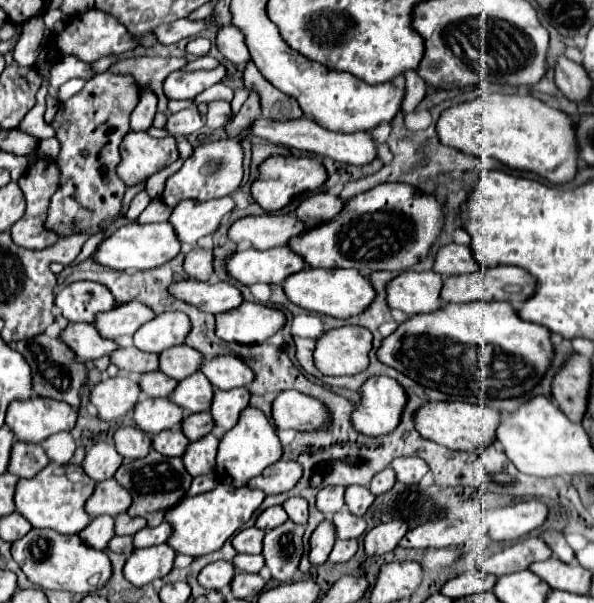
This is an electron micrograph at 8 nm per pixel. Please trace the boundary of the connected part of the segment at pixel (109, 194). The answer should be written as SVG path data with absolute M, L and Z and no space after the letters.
M105 71L105 73L89 79L79 93L75 93L71 99L67 99L67 103L59 105L57 115L51 121L51 127L55 129L57 139L61 141L61 153L57 157L57 165L61 167L61 185L49 203L49 217L47 217L49 229L57 229L57 233L69 235L69 233L73 233L73 227L77 229L77 233L81 233L81 231L99 227L101 221L107 221L107 223L95 231L107 229L113 223L113 217L117 217L117 213L121 209L121 199L123 199L123 191L125 191L125 183L115 173L117 161L121 161L119 143L125 137L125 133L129 131L129 113L133 111L133 107L137 103L139 103L139 91L137 91L133 77L113 75L113 73Z

